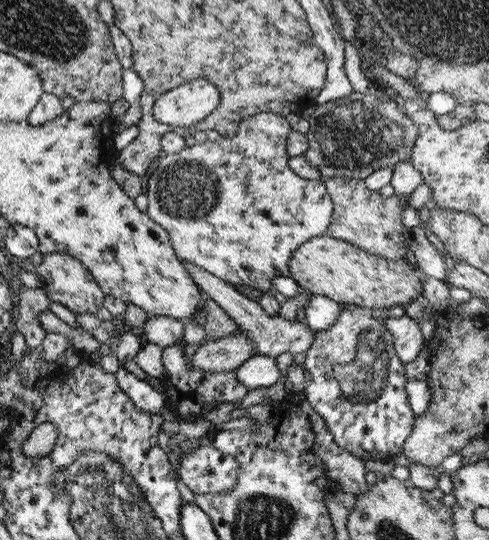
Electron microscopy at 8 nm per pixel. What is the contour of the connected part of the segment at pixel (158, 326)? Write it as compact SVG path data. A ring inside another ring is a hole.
M152 316L144 322L142 332L147 343L164 350L183 339L183 322L168 316Z

